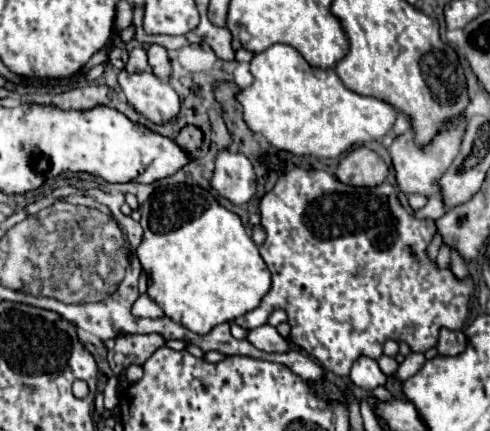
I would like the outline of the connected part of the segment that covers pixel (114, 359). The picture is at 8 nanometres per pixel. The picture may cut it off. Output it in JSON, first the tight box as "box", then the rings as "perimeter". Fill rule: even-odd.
{"box":[108,334,164,378],"perimeter":[[[120,334],[114,340],[114,348],[108,350],[108,364],[119,378],[126,366],[142,366],[148,356],[152,356],[154,350],[158,350],[160,346],[164,346],[164,338],[156,334]]]}

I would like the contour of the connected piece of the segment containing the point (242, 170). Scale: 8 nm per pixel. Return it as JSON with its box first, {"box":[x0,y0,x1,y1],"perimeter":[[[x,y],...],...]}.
{"box":[212,152,256,204],"perimeter":[[[218,152],[214,160],[212,188],[232,204],[246,204],[256,194],[256,174],[250,160],[240,152]]]}

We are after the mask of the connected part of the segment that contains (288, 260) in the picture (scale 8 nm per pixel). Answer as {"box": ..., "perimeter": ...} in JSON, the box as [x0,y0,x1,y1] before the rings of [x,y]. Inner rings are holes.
{"box":[234,168,474,376],"perimeter":[[[294,168],[292,172],[284,174],[278,178],[276,186],[266,192],[260,200],[260,216],[264,214],[264,230],[266,230],[266,240],[264,246],[260,246],[260,256],[264,258],[266,266],[272,272],[272,288],[270,292],[262,298],[260,306],[238,316],[234,322],[238,326],[244,326],[248,330],[258,328],[262,324],[268,322],[268,316],[272,314],[272,310],[284,310],[288,314],[288,324],[290,324],[290,340],[294,346],[304,348],[312,358],[316,358],[326,370],[338,374],[338,376],[348,376],[352,364],[356,358],[360,356],[368,356],[378,360],[382,356],[382,344],[386,340],[396,340],[396,342],[406,342],[410,346],[412,352],[426,352],[428,348],[434,348],[438,342],[438,330],[440,328],[452,328],[452,330],[462,330],[466,316],[468,316],[468,298],[474,290],[472,280],[456,280],[454,274],[450,272],[450,268],[446,270],[438,270],[436,264],[432,260],[428,260],[426,256],[426,246],[430,244],[432,236],[436,234],[436,226],[434,220],[418,220],[412,214],[408,214],[404,210],[404,206],[400,204],[398,196],[396,196],[396,188],[392,184],[380,184],[374,188],[354,188],[354,186],[346,186],[340,180],[336,180],[336,176],[324,172],[324,170],[302,170],[302,168]]]}

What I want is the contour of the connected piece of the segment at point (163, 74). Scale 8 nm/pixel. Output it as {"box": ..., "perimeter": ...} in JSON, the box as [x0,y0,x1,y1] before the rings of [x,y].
{"box":[148,44,172,80],"perimeter":[[[152,44],[148,48],[148,64],[152,68],[152,72],[160,78],[160,80],[166,80],[172,72],[172,66],[170,66],[170,58],[168,58],[168,52],[164,48],[160,48],[158,44]]]}

